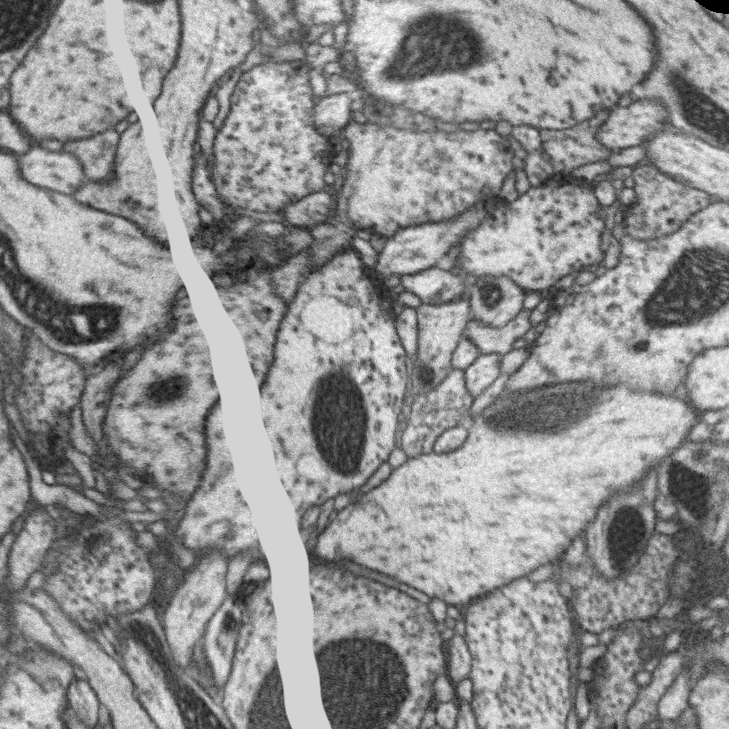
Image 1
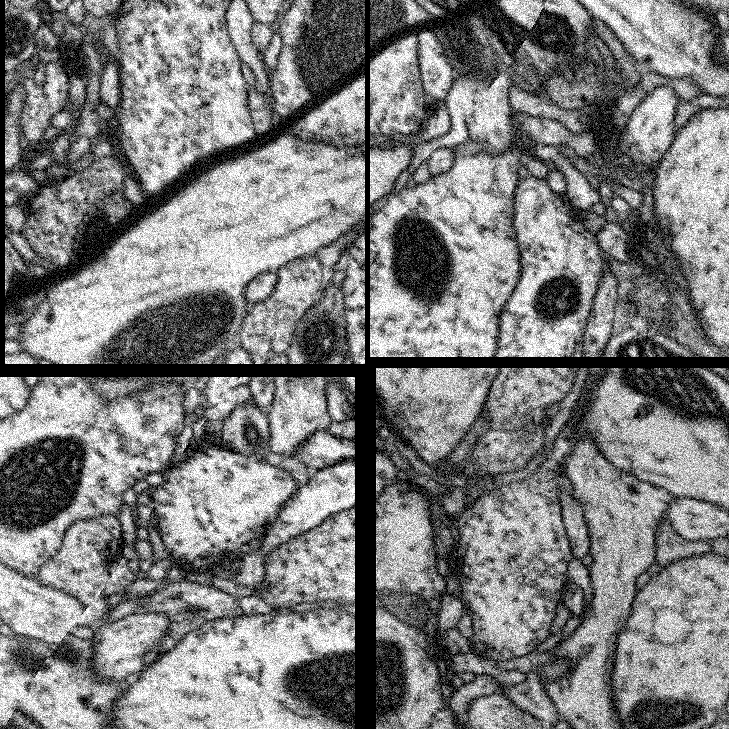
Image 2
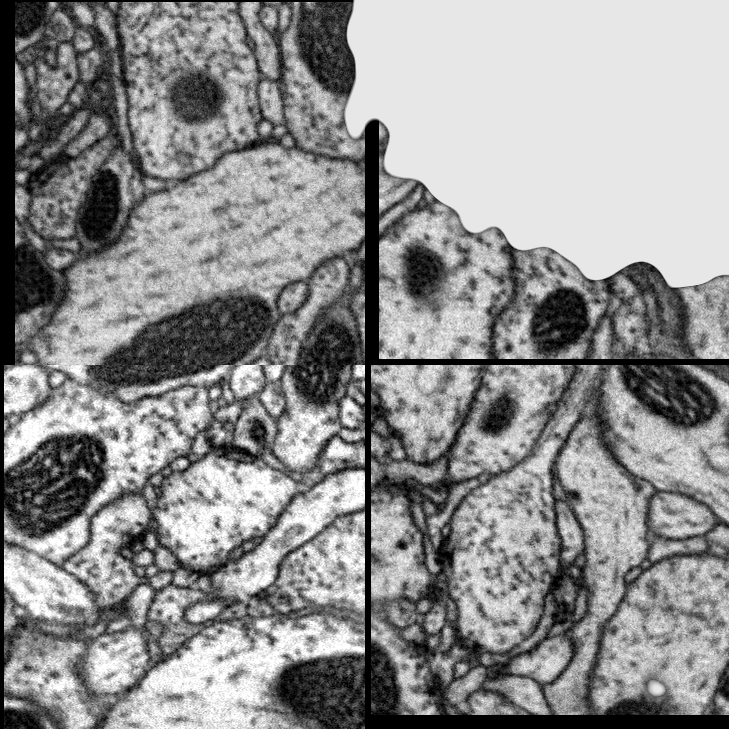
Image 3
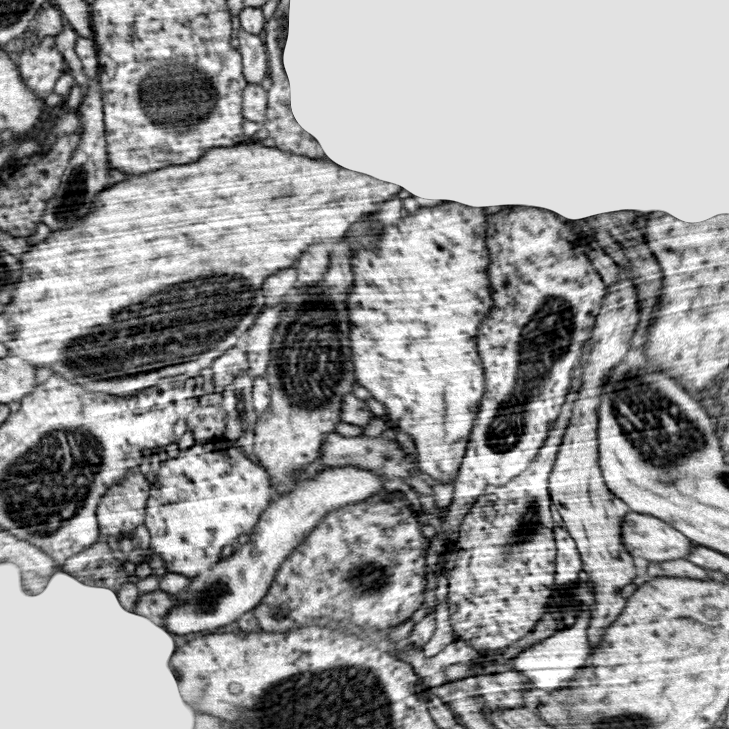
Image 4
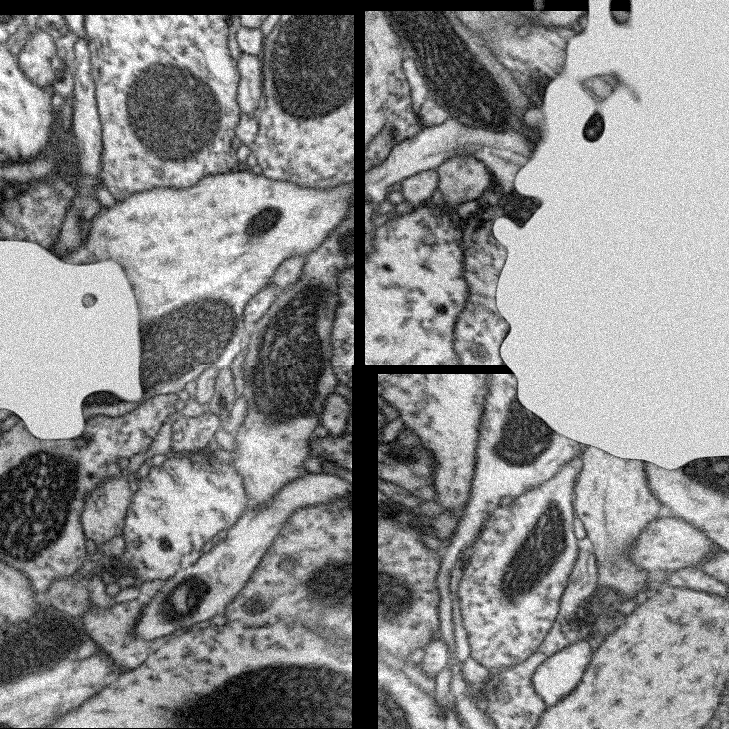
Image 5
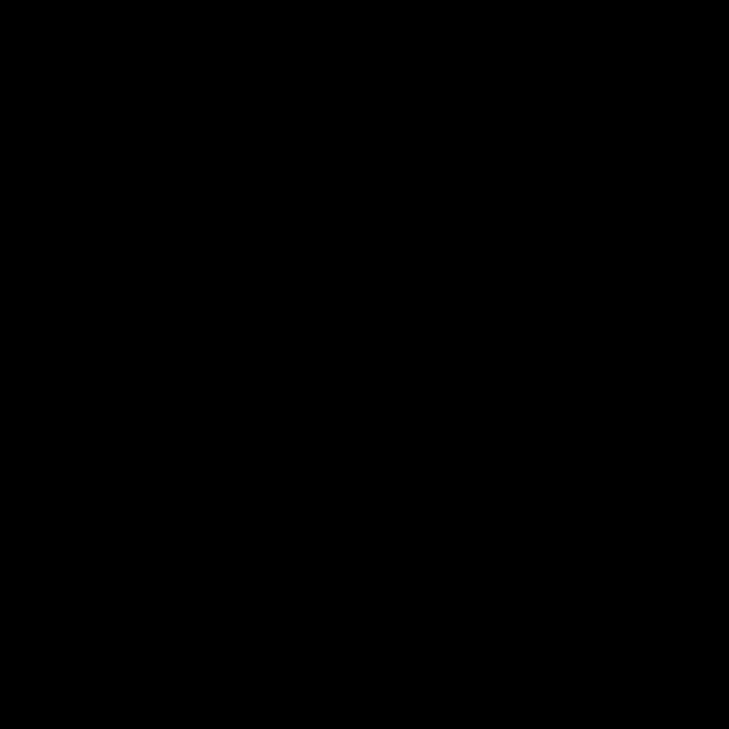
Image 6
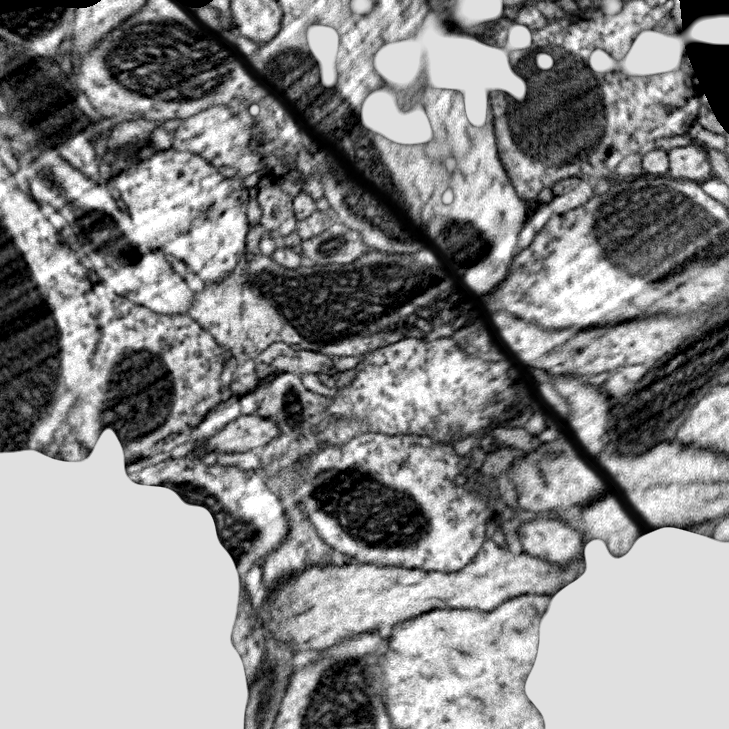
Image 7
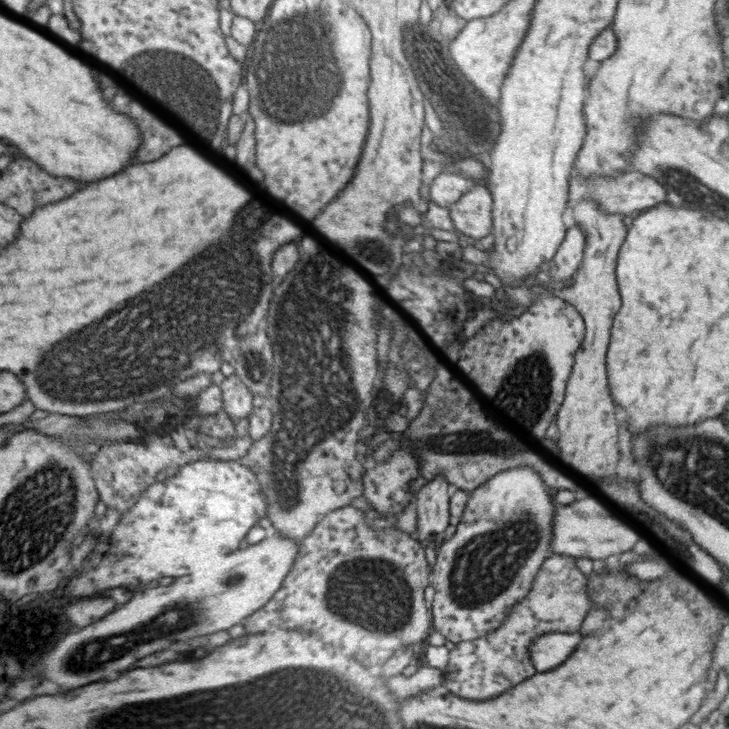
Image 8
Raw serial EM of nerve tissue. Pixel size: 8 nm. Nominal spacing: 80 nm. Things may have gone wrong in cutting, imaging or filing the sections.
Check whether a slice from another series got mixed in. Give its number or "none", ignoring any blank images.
none

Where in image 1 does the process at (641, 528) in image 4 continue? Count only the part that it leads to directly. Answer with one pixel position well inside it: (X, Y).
(59, 171)

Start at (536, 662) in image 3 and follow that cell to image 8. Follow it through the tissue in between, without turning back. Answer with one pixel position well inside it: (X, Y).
(547, 652)

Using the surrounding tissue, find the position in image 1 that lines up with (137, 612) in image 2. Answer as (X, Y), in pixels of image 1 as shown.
(637, 146)

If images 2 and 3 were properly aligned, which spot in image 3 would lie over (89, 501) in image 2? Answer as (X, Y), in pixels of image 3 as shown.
(117, 491)

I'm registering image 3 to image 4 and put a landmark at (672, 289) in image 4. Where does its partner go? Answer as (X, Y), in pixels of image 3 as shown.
(678, 301)

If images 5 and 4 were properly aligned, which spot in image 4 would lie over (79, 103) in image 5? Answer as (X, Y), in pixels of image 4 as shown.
(80, 97)

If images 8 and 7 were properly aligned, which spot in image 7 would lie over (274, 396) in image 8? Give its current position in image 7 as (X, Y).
(312, 265)

